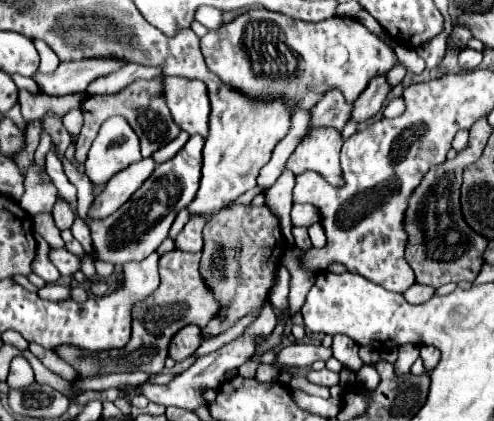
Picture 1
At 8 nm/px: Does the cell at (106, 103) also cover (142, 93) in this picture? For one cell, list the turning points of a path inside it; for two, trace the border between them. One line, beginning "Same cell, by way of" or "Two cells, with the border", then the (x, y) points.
Same cell, by way of (137, 101)

